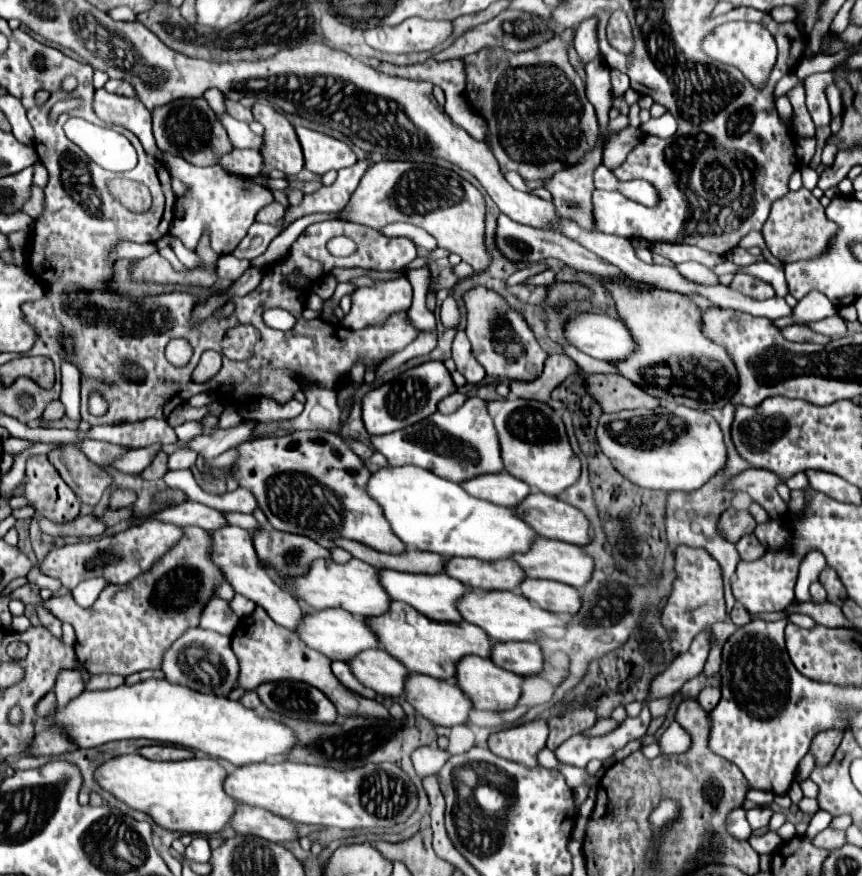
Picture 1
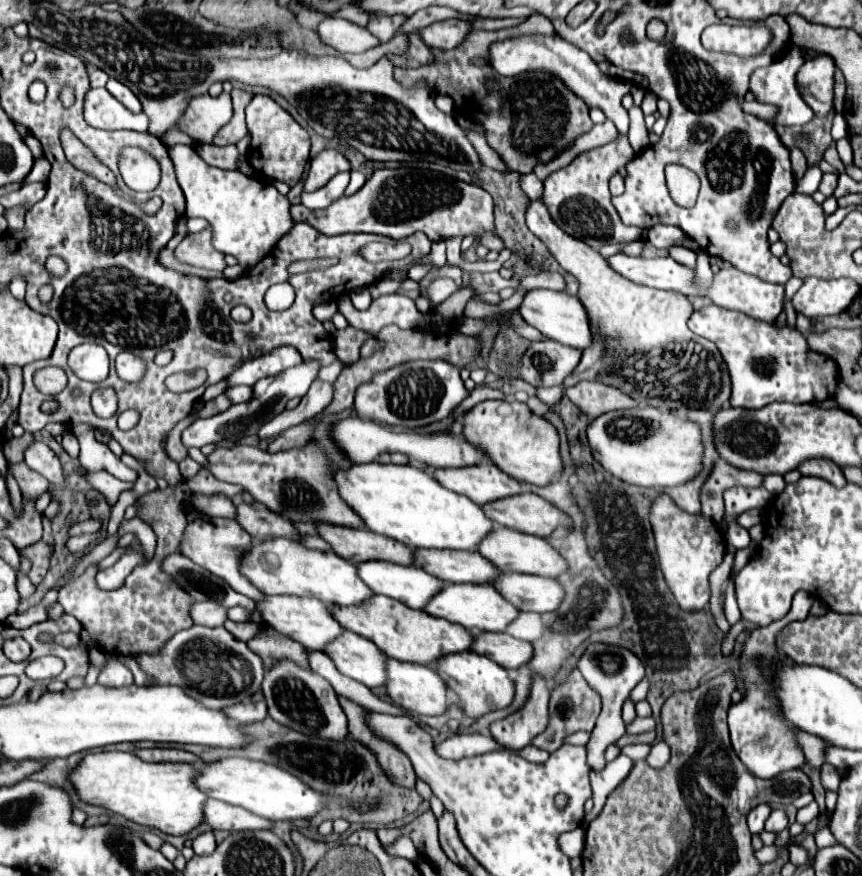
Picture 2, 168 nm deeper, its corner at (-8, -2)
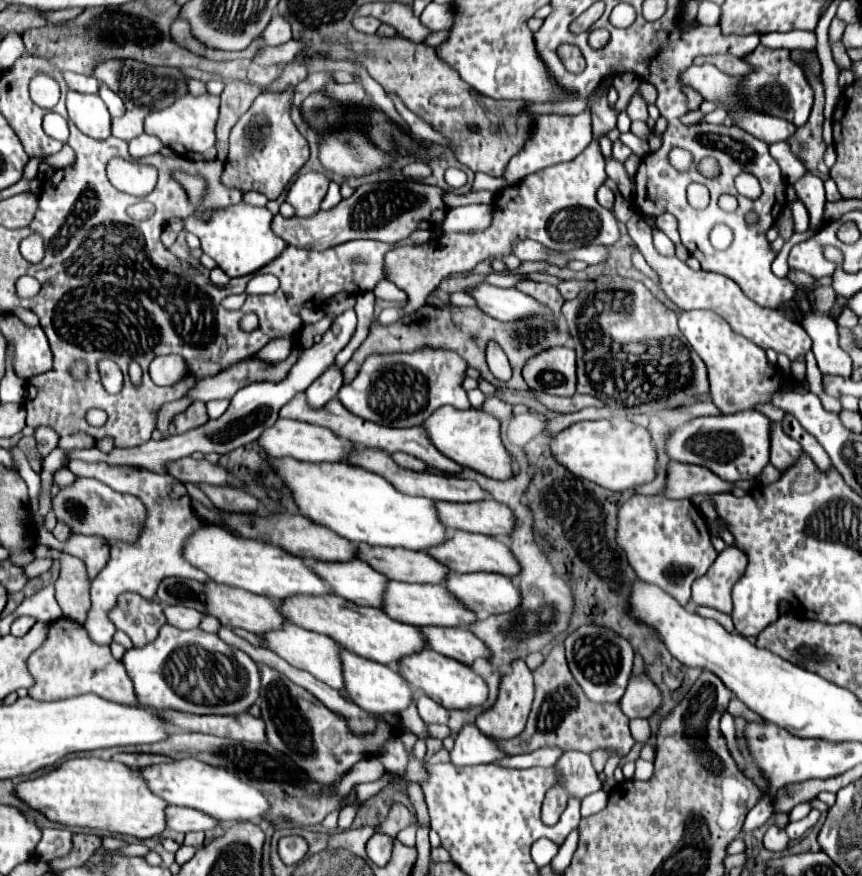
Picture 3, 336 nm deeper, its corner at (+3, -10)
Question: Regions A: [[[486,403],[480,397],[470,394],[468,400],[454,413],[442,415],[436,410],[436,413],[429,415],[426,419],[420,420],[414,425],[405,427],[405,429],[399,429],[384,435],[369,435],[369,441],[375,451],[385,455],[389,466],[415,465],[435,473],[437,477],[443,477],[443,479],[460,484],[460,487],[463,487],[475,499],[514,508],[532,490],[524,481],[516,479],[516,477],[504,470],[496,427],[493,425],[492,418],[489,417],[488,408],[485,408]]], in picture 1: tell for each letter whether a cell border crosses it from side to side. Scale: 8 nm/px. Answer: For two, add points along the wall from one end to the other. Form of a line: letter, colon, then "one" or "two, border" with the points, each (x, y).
A: two, border (503, 470), (477, 474), (459, 483)

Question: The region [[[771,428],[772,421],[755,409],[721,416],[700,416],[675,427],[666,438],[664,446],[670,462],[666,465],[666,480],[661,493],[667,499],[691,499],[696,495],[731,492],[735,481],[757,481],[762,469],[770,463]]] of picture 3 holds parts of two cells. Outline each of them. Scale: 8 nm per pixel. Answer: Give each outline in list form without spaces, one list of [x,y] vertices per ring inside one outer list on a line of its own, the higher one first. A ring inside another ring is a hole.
[[[757,410],[739,411],[733,414],[721,414],[721,416],[700,416],[693,420],[675,427],[669,437],[666,438],[664,450],[667,457],[672,461],[690,463],[706,467],[729,483],[740,480],[757,481],[762,469],[770,463],[770,434],[772,421],[762,412]]]
[[[670,460],[661,493],[667,499],[681,500],[696,495],[728,493],[733,489],[732,483],[720,479],[706,467]]]

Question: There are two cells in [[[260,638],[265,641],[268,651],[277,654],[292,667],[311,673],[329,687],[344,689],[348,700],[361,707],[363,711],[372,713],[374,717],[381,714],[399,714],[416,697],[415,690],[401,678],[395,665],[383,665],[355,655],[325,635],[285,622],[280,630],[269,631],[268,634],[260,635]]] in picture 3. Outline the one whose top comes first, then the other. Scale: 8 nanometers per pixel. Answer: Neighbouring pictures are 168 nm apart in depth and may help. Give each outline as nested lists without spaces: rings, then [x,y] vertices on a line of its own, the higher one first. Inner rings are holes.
[[[285,622],[284,626],[280,627],[280,630],[269,631],[268,634],[260,635],[260,638],[265,641],[265,647],[267,647],[268,651],[277,654],[279,658],[284,659],[292,667],[311,673],[313,677],[329,685],[329,687],[333,687],[333,689],[344,689],[340,660],[340,651],[344,651],[344,648],[341,648],[341,645],[337,645],[330,637],[303,629],[303,627],[293,625],[293,623]]]
[[[346,650],[340,651],[340,660],[346,697],[374,717],[381,714],[399,714],[416,697],[415,690],[401,678],[395,665],[383,665]]]

